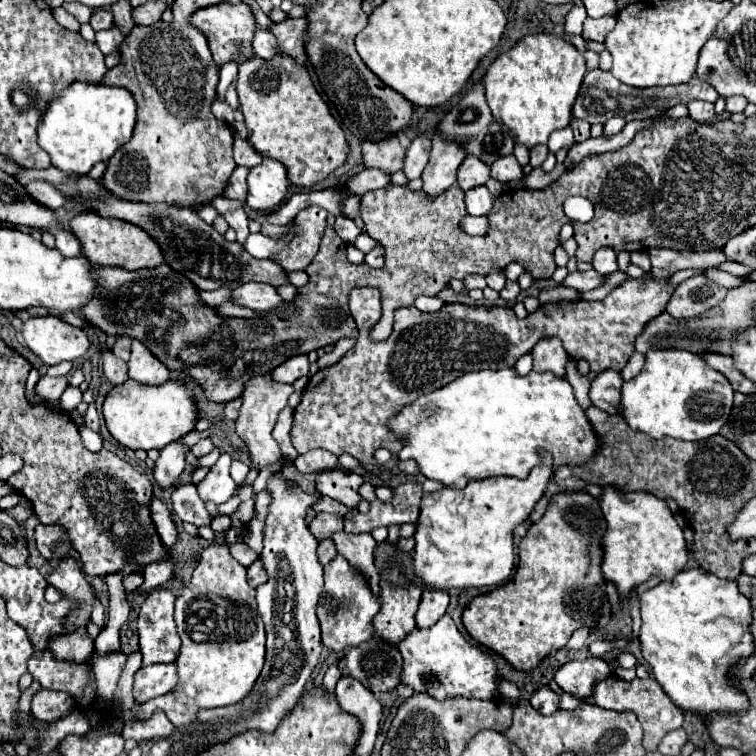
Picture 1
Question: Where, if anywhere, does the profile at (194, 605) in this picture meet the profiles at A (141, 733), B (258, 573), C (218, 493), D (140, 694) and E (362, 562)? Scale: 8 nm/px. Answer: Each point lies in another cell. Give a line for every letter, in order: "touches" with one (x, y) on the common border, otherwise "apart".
A: touches (150, 717)
B: touches (247, 580)
C: apart
D: touches (168, 691)
E: apart

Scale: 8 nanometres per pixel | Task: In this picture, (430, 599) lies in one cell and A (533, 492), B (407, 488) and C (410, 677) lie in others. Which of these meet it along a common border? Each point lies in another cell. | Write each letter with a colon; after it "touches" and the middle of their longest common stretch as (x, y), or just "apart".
A: touches (437, 588)
B: apart
C: touches (433, 624)

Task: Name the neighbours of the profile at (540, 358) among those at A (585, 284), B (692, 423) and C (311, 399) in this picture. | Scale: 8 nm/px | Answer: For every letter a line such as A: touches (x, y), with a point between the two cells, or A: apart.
A: apart
B: apart
C: touches (559, 339)

